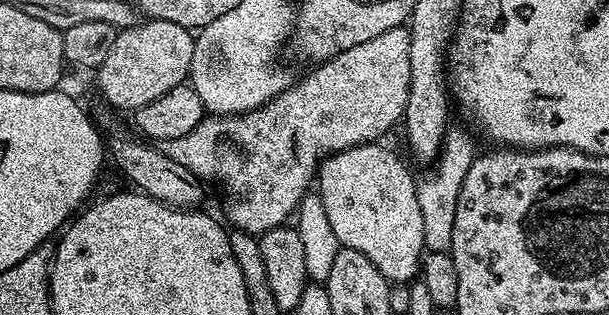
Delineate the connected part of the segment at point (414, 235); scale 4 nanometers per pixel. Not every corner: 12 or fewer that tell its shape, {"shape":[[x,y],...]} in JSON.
{"shape":[[381,142],[318,164],[339,244],[391,284],[419,274],[418,183]]}

